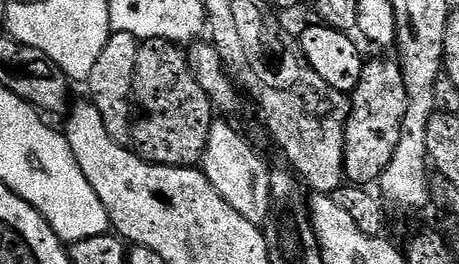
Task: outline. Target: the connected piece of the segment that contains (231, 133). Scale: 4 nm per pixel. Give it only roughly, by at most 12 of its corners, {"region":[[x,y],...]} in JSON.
{"region":[[213,120],[206,179],[250,223],[272,211],[270,165]]}

